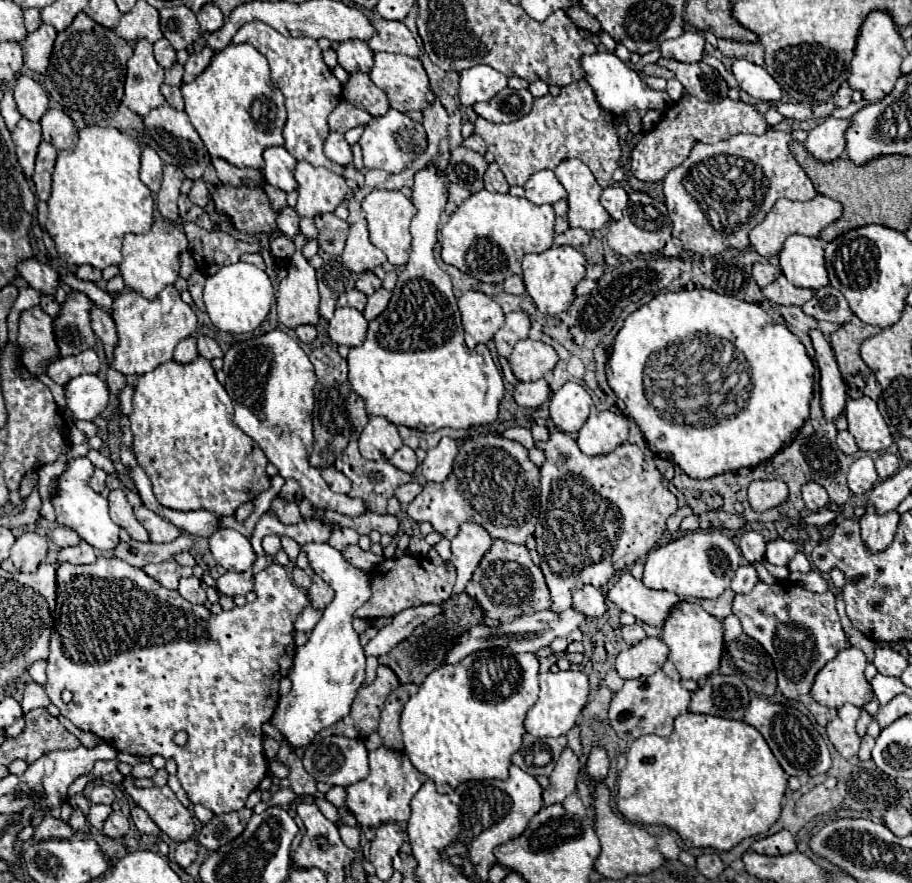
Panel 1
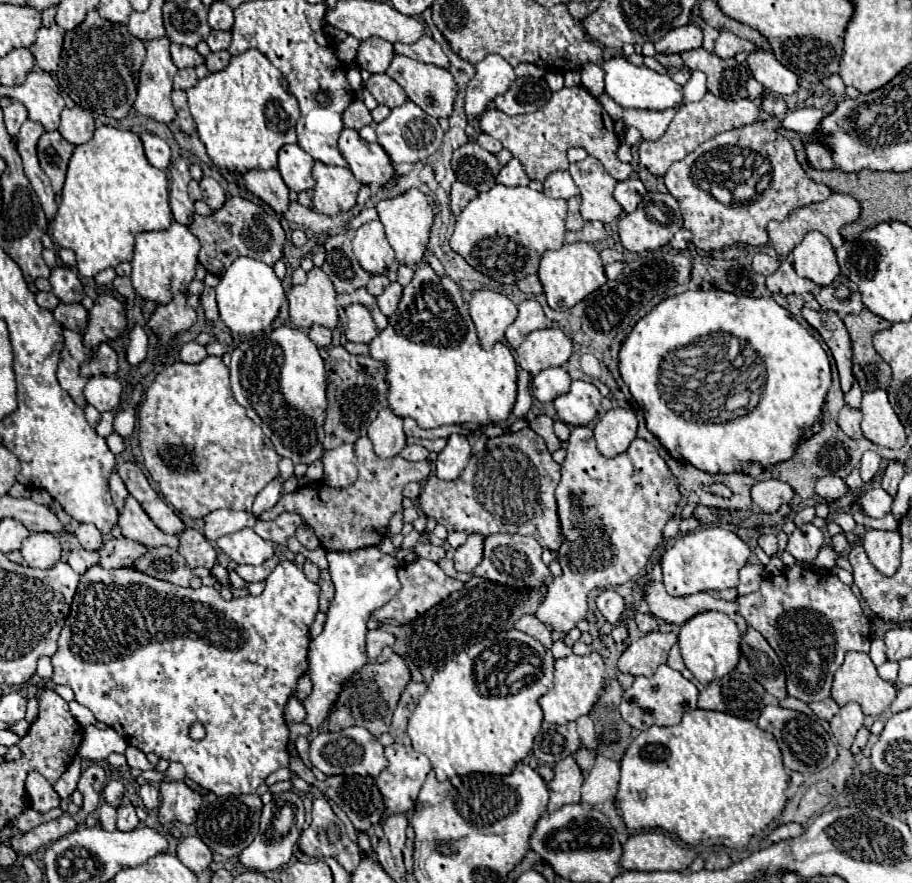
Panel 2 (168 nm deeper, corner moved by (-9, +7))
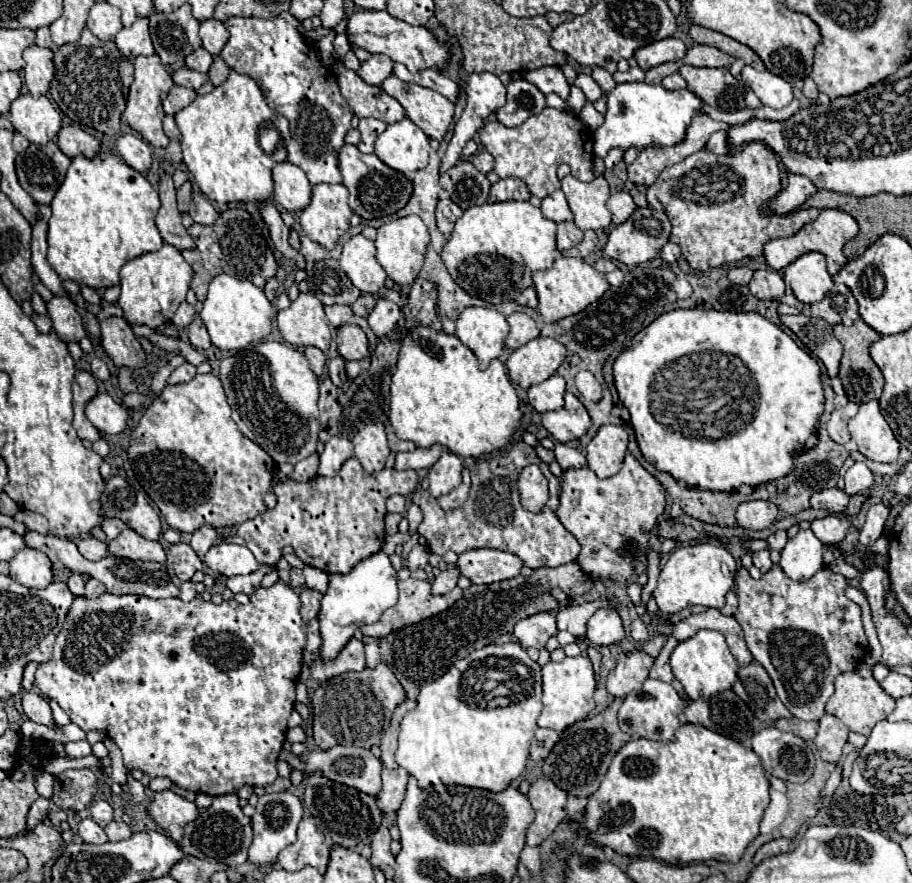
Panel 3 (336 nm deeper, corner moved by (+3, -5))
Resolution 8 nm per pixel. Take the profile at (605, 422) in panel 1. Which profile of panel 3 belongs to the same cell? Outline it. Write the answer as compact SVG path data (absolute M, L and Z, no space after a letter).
M602 425L588 443L588 467L600 477L612 477L620 471L628 447L628 433L620 425Z

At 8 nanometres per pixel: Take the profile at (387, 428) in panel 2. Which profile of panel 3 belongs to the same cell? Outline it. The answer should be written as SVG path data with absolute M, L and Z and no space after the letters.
M384 423L366 425L364 429L360 429L354 435L352 443L354 443L354 455L356 455L356 459L362 463L362 467L368 473L376 473L376 471L384 469L386 457L390 455Z

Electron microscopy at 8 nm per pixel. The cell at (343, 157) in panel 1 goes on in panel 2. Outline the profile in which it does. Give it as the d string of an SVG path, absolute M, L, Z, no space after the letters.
M344 129L338 147L346 157L350 171L360 183L388 187L396 181L396 171L388 153L378 143L364 141L358 131Z

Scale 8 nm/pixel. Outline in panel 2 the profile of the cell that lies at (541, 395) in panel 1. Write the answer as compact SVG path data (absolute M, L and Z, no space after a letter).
M552 367L538 373L532 381L532 393L538 401L554 401L556 397L568 393L570 375L564 367Z

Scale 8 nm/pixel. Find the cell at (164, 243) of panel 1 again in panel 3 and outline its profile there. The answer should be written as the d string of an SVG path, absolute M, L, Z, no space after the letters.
M164 243L162 249L144 253L124 263L120 271L122 293L118 305L124 309L124 317L128 323L140 323L158 329L164 325L166 319L170 319L176 313L178 305L186 299L190 279L192 267L184 261L182 253L174 245Z

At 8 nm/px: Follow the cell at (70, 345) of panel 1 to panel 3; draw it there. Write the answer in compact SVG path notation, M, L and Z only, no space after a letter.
M108 317L100 321L100 345L104 353L116 363L126 367L144 367L146 355L134 337L130 325L122 317Z

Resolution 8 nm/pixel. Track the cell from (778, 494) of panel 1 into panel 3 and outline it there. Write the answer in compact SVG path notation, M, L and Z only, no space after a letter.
M754 499L754 501L746 501L746 503L738 505L736 519L738 519L740 527L766 529L778 519L778 511L780 509L776 509L776 505L772 505L772 501Z

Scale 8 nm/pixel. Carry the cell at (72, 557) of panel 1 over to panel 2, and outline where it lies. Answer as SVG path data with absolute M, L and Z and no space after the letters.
M72 549L68 555L68 565L76 571L76 573L84 573L86 569L98 565L100 557L98 551L86 551L86 549Z

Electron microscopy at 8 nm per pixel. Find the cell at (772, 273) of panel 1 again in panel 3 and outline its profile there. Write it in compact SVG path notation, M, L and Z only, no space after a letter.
M734 267L728 271L728 279L736 285L748 285L752 281L752 269L750 267Z

